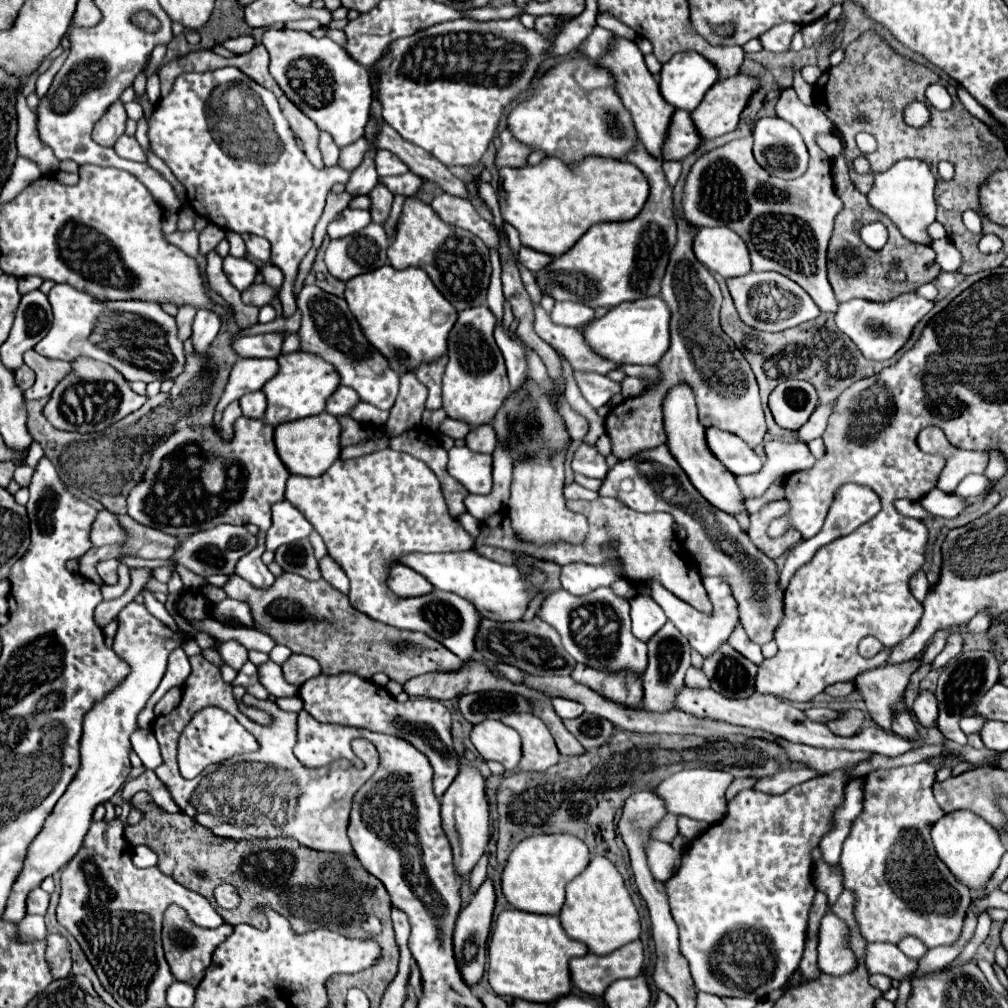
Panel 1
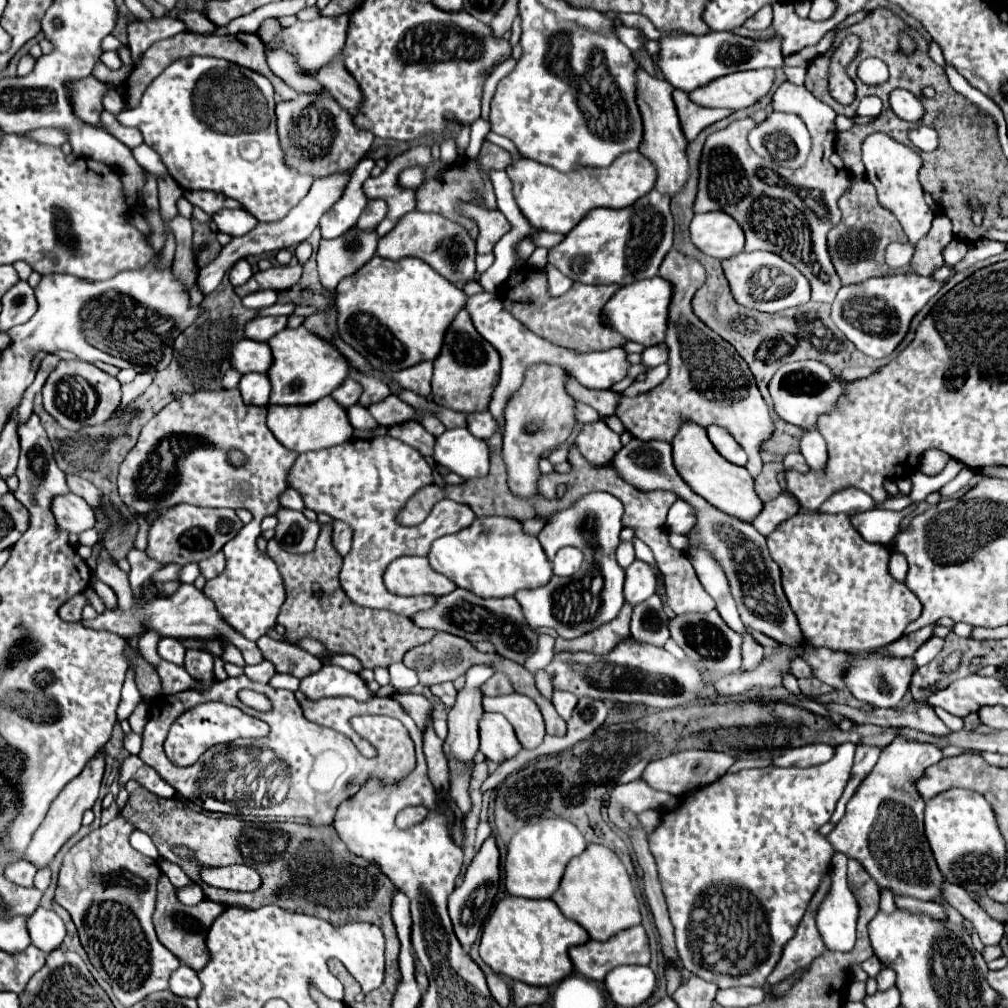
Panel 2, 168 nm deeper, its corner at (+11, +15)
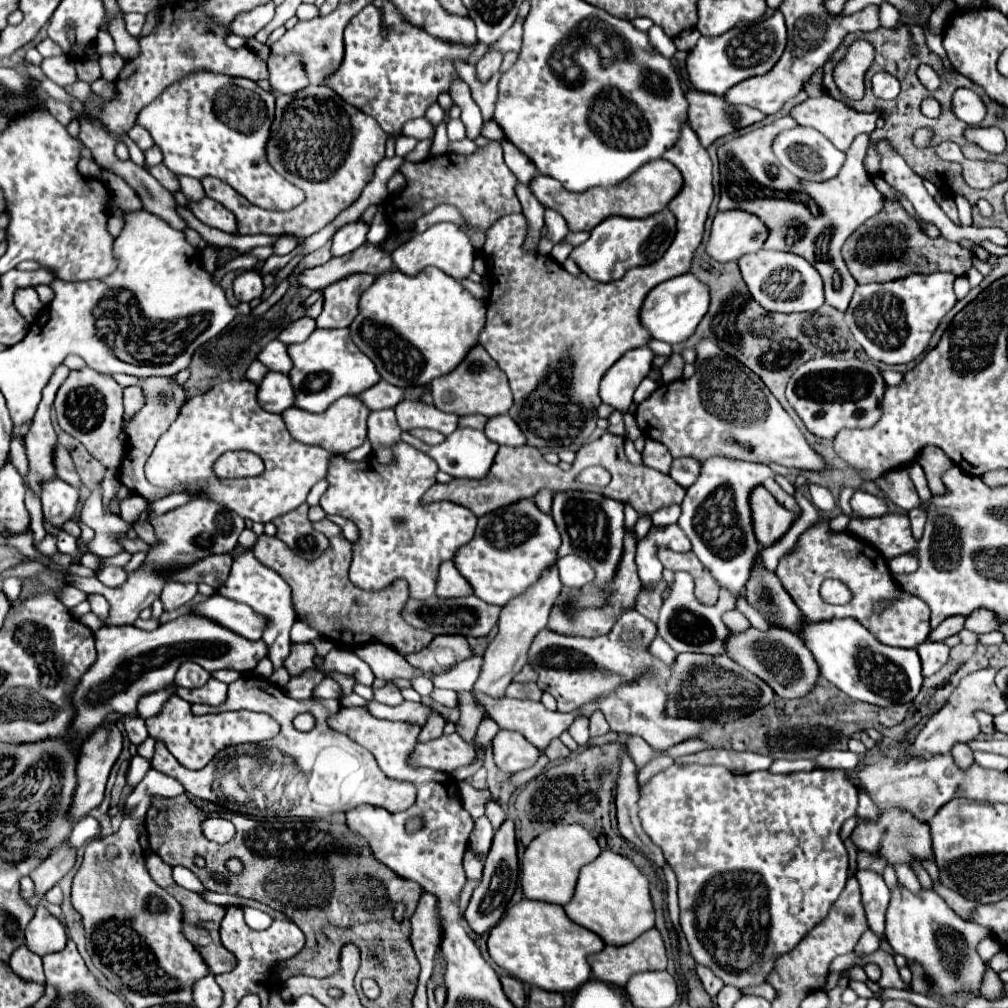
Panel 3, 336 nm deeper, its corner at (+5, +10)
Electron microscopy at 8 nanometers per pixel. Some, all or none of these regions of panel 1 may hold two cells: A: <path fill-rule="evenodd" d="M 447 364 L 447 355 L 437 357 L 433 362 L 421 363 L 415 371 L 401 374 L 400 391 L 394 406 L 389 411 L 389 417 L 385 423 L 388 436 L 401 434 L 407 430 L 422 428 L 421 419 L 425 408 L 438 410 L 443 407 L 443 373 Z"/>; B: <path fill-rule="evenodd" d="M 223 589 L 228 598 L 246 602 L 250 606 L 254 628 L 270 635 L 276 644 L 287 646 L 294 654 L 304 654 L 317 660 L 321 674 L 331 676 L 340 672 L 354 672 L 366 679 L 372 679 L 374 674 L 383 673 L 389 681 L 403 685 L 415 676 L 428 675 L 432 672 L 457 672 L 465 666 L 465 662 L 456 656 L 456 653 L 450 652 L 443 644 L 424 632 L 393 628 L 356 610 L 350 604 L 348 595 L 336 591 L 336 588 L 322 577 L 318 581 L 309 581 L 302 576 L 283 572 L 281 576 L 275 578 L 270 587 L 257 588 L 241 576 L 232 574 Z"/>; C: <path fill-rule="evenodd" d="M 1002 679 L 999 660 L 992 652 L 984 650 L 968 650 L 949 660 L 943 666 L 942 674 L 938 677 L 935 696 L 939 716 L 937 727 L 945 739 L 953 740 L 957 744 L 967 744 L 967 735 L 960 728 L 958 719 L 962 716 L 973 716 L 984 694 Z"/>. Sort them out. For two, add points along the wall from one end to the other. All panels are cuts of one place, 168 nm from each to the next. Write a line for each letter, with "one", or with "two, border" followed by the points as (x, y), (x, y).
A: two, border (415, 371), (415, 375), (426, 389), (425, 407)
B: one
C: one

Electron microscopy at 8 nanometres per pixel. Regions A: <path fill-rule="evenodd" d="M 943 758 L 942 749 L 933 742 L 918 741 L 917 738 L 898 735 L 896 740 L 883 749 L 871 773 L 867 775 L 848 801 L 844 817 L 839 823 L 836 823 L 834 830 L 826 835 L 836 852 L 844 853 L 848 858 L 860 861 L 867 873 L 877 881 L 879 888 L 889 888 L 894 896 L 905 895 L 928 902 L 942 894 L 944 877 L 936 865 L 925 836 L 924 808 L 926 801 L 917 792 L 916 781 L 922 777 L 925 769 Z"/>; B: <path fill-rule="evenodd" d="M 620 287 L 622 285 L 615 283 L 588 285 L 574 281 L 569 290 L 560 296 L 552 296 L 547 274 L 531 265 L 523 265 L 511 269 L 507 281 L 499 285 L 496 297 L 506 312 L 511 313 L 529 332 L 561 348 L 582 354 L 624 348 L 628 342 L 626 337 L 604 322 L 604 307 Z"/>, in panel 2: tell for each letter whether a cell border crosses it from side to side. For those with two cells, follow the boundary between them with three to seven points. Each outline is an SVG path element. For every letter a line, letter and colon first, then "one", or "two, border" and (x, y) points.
A: one
B: one

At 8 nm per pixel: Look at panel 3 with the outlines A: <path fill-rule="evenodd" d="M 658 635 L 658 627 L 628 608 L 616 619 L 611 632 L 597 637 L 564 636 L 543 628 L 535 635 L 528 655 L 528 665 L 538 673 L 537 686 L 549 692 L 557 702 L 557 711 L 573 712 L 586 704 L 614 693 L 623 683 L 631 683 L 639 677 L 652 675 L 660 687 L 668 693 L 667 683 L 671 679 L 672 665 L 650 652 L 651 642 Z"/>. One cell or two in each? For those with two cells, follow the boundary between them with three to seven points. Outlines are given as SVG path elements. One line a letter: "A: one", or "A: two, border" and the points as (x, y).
A: one

